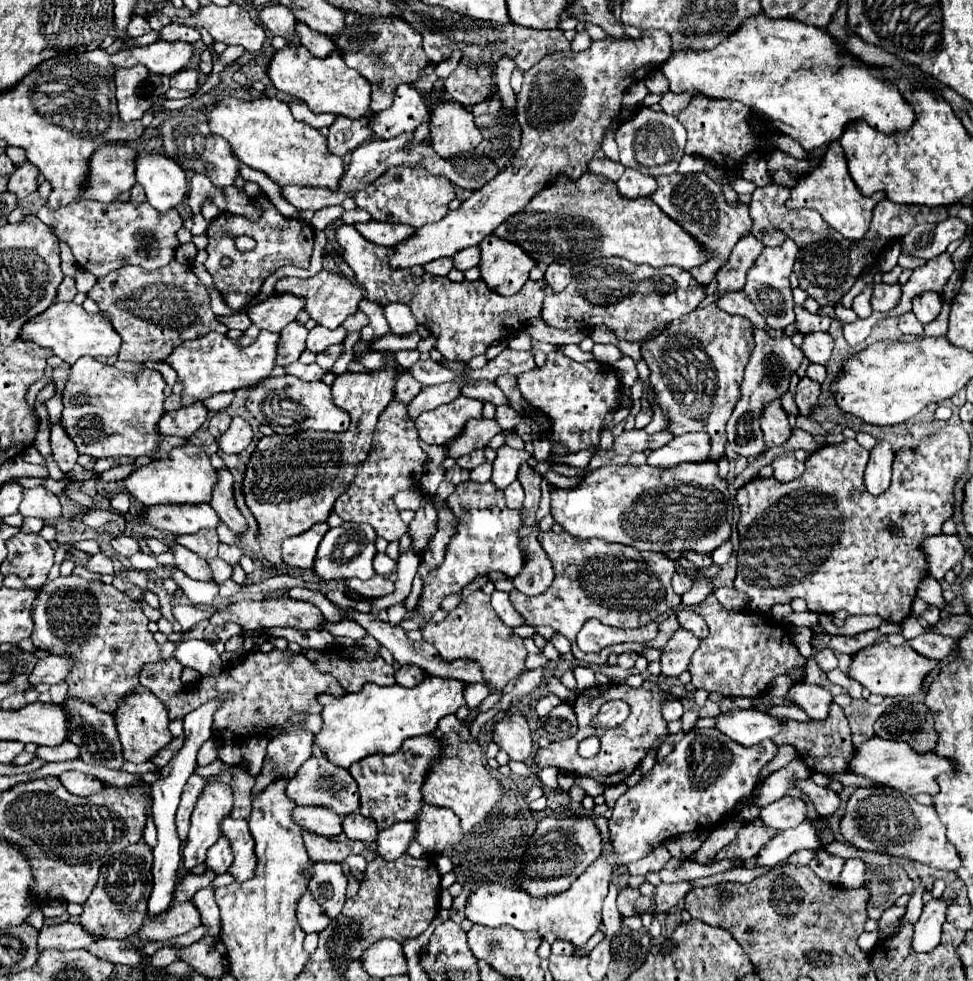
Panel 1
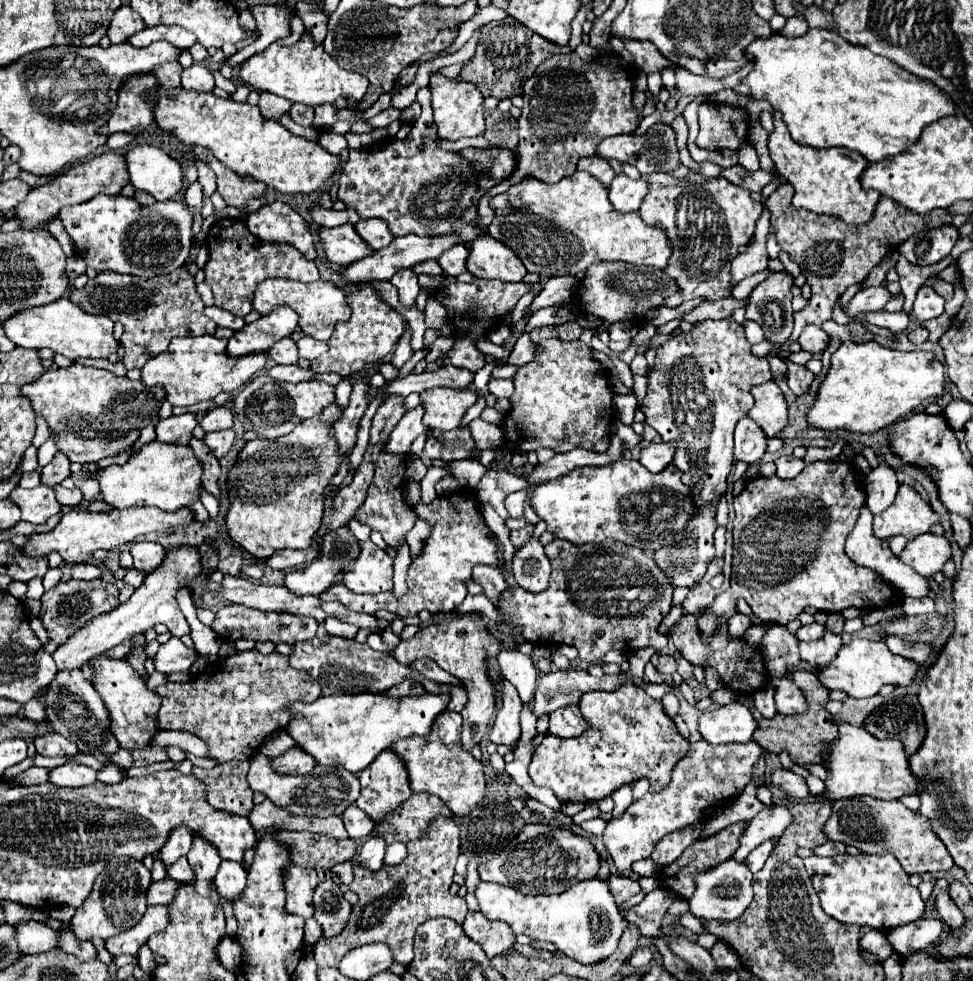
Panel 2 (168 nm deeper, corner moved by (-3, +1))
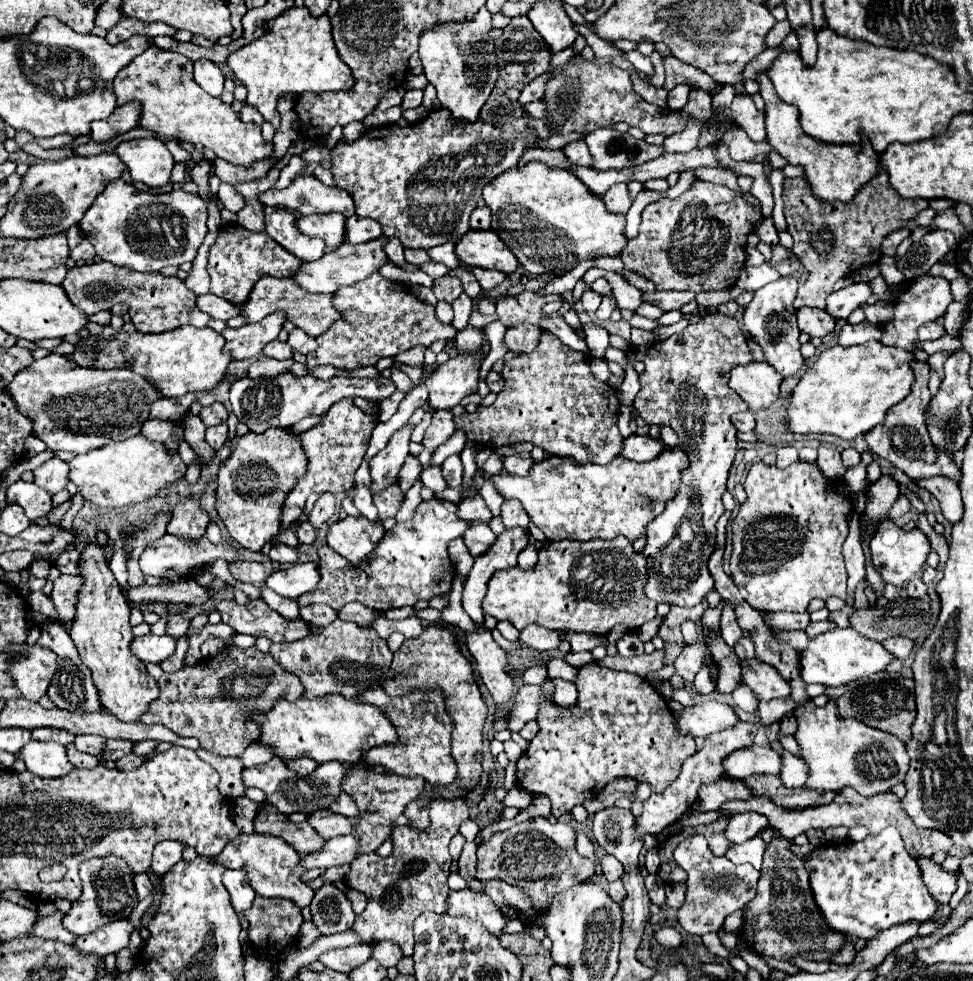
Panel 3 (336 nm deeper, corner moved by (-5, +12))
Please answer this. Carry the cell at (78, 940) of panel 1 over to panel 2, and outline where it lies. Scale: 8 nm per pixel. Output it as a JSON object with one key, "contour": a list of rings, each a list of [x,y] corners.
{"contour":[[[27,919],[15,925],[15,941],[17,941],[17,951],[21,955],[49,951],[55,947],[55,939],[57,931],[41,921]]]}

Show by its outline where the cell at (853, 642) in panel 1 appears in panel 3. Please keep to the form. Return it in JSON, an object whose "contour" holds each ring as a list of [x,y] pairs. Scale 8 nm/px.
{"contour":[[[773,612],[773,614],[767,614],[765,622],[773,628],[779,628],[779,630],[805,630],[809,626],[811,618],[807,612],[801,612],[801,614]]]}

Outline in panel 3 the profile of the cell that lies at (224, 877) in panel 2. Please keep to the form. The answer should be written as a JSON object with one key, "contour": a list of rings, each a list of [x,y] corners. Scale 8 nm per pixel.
{"contour":[[[225,870],[223,874],[223,884],[231,896],[231,904],[235,908],[235,912],[245,912],[247,908],[251,908],[255,892],[253,888],[249,888],[249,880],[245,876],[245,872],[241,870]]]}

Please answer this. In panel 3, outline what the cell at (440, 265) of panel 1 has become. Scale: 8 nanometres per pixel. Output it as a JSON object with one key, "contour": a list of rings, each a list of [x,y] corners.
{"contour":[[[405,248],[405,260],[409,264],[427,264],[427,262],[431,262],[427,250],[413,250],[413,248]]]}

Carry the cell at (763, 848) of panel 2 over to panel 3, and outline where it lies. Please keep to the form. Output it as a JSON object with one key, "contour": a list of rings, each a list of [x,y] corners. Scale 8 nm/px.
{"contour":[[[755,836],[743,844],[737,844],[733,848],[727,850],[727,858],[735,864],[743,864],[749,862],[753,868],[761,868],[761,858],[763,858],[763,850],[765,850],[765,842],[761,836]]]}

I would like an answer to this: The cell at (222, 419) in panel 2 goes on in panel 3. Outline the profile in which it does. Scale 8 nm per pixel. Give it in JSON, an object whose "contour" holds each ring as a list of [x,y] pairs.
{"contour":[[[213,402],[211,406],[202,408],[201,420],[206,427],[215,426],[217,424],[226,423],[228,419],[227,408],[221,404],[221,402]]]}

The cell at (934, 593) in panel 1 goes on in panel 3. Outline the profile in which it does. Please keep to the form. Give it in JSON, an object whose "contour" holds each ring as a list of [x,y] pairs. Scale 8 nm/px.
{"contour":[[[857,464],[853,468],[847,468],[845,472],[845,482],[851,486],[853,494],[859,494],[859,492],[865,492],[867,486],[869,486],[869,480],[867,480],[867,468],[863,464]]]}

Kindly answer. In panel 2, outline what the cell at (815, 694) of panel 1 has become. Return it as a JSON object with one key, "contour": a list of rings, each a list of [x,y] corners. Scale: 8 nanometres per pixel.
{"contour":[[[769,677],[769,685],[775,689],[775,707],[781,715],[795,715],[803,711],[807,699],[803,699],[803,691],[791,683],[787,677]]]}

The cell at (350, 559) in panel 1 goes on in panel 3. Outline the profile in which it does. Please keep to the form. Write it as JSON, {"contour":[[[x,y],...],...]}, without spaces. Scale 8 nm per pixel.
{"contour":[[[303,562],[303,564],[291,564],[289,568],[273,572],[267,578],[267,586],[285,598],[297,600],[305,592],[311,592],[313,588],[317,588],[319,580],[321,580],[321,574],[317,572],[317,564]]]}

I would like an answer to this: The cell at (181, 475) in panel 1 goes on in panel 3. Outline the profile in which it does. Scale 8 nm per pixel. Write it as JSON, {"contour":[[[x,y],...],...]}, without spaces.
{"contour":[[[141,434],[75,456],[69,466],[69,480],[77,484],[79,492],[87,500],[101,508],[125,508],[131,504],[147,502],[161,490],[167,490],[169,486],[177,484],[187,470],[185,462],[179,458],[177,452],[171,454],[165,444],[153,444]]]}

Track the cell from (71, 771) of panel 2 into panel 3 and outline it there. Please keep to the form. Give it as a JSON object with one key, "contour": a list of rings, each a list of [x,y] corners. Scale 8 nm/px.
{"contour":[[[31,740],[15,756],[25,760],[29,772],[43,778],[59,778],[75,770],[75,766],[69,762],[65,754],[65,746],[55,744],[55,742]]]}

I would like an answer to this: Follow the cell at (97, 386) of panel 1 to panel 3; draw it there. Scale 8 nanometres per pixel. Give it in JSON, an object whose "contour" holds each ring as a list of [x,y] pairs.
{"contour":[[[53,352],[35,360],[31,368],[19,370],[7,390],[17,402],[19,412],[33,420],[33,434],[39,436],[47,448],[75,454],[85,454],[109,442],[139,434],[141,424],[149,418],[151,404],[161,400],[161,392],[131,370],[83,368]]]}

